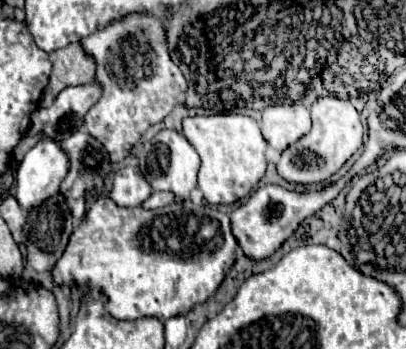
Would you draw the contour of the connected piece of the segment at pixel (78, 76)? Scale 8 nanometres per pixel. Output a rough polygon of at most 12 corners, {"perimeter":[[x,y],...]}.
{"perimeter":[[79,42],[53,50],[53,72],[41,106],[63,88],[93,82],[93,58]]}

